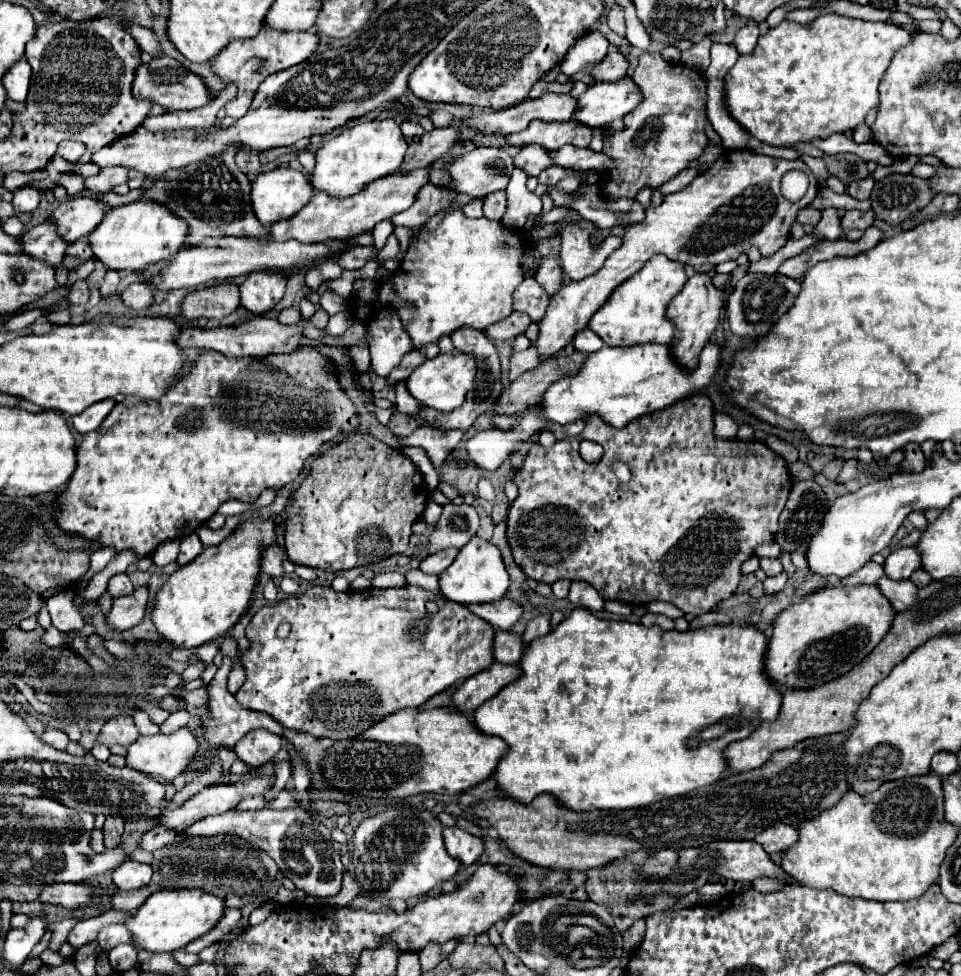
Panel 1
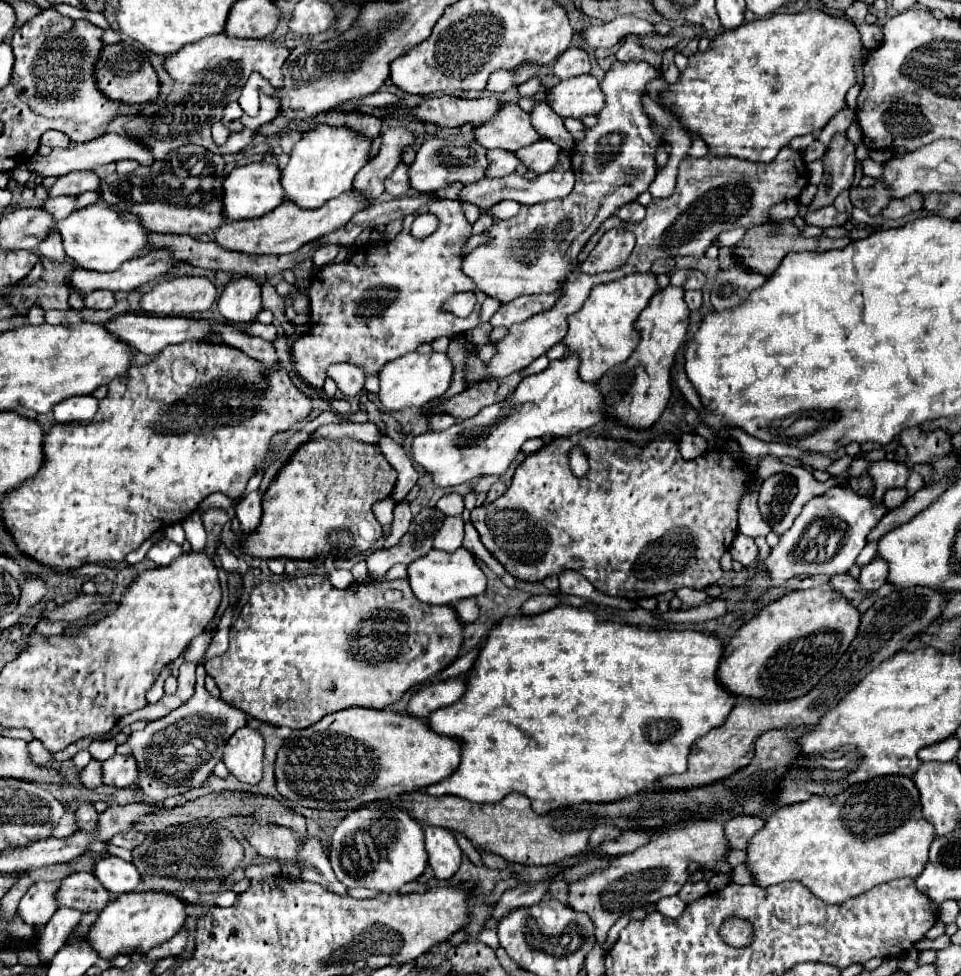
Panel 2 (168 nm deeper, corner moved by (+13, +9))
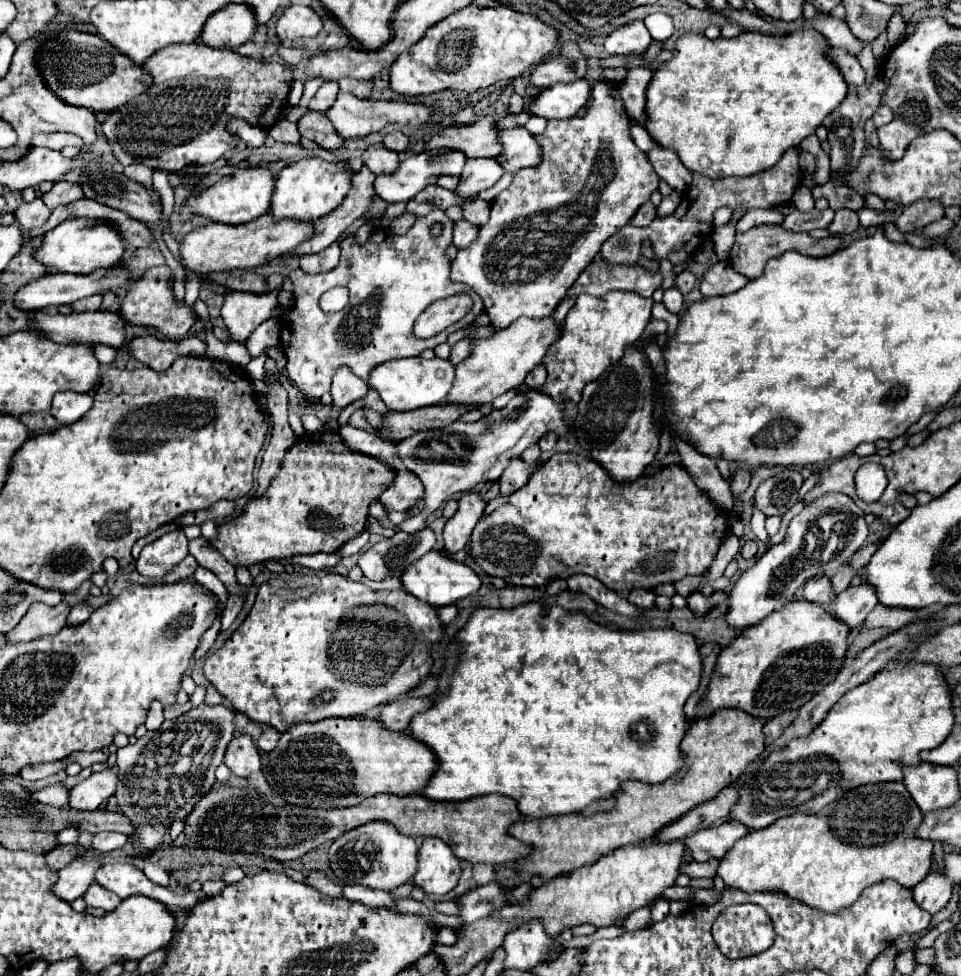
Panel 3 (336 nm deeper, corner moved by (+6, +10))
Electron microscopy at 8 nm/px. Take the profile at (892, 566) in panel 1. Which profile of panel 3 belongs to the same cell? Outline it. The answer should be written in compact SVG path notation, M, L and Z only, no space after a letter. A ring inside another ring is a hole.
M860 583L858 587L848 587L846 591L842 591L834 605L828 607L828 611L834 617L840 617L842 621L846 621L850 627L858 627L864 623L866 615L878 605L878 597L876 597L876 587L870 583Z

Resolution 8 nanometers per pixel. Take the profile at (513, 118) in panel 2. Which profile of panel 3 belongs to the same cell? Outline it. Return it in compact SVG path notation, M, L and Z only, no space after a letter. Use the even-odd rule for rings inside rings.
M486 115L472 125L448 127L436 133L424 149L458 149L464 151L468 157L496 157L498 153L502 153L498 133L500 129L496 127L496 121Z

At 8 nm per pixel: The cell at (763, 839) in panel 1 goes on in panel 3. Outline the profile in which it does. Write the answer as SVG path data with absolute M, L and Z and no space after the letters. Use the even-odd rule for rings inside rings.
M724 821L702 829L690 837L684 837L688 849L692 851L694 861L708 861L712 857L722 859L738 839L742 839L750 829L740 821Z

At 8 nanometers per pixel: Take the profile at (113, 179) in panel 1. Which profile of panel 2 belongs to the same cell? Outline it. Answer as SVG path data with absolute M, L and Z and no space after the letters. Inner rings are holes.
M71 172L55 180L55 184L47 190L49 198L57 196L79 196L89 190L99 188L99 178L93 172Z

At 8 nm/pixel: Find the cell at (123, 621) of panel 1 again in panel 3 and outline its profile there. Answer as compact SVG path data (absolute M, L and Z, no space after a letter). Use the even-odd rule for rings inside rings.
M34 603L30 605L22 621L10 633L6 633L6 641L18 643L18 641L30 641L40 635L54 635L64 627L70 609L72 607L68 603L60 603L56 607Z

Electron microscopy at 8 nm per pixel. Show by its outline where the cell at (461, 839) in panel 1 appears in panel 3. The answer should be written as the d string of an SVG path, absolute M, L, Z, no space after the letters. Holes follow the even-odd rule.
M426 837L420 845L414 885L422 887L426 893L446 895L458 885L460 875L460 859L452 853L450 845L438 837Z

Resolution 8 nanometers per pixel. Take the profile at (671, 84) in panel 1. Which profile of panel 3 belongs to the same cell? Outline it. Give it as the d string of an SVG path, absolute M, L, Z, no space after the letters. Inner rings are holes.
M598 81L594 83L594 103L588 109L588 113L584 117L570 117L570 119L550 119L548 127L544 133L536 135L538 141L542 141L542 165L538 165L536 169L522 169L516 173L512 185L502 191L494 201L492 201L492 213L490 213L490 221L486 225L480 227L480 237L468 247L468 249L460 249L456 259L452 261L452 281L462 281L468 287L472 287L474 291L480 293L482 301L484 301L484 311L490 317L492 327L496 329L504 329L508 327L512 321L516 321L518 317L532 317L532 319L542 319L554 313L556 305L564 299L568 287L576 281L576 277L580 275L582 269L586 269L586 265L590 265L590 261L598 255L602 243L614 235L620 227L624 227L630 217L638 211L640 205L644 205L650 195L658 189L658 175L652 167L652 163L648 161L648 155L644 151L640 151L630 135L630 117L626 113L622 95L620 95L622 83L612 83L612 81Z

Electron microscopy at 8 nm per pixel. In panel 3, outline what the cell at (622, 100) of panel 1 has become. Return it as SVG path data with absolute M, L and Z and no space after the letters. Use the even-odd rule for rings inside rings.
M578 79L570 85L552 85L544 89L536 101L530 105L532 115L546 119L574 117L590 101L592 85L586 79Z

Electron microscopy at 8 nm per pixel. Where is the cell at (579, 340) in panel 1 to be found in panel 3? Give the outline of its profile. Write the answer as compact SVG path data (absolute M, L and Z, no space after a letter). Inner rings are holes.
M544 365L536 366L526 377L525 383L529 388L538 388L542 386L547 378L547 371Z

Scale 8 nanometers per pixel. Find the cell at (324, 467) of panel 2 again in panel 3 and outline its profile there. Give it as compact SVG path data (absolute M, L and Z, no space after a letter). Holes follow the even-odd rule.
M318 431L302 435L296 445L286 453L282 461L282 471L270 483L266 497L262 501L252 501L246 505L244 513L218 527L218 539L212 541L212 547L222 551L224 559L230 565L246 565L268 561L268 559L284 559L292 555L308 555L308 553L336 553L344 543L352 541L360 533L366 531L368 525L368 507L376 501L396 479L396 471L382 463L376 457L352 451L336 431Z

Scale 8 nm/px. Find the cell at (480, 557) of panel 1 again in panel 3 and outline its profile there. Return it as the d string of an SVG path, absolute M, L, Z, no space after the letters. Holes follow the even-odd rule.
M432 549L430 553L426 553L418 561L414 561L414 565L410 565L410 569L406 569L406 573L402 573L402 581L404 581L406 591L410 591L414 597L418 597L420 601L430 603L434 607L452 605L468 595L474 595L482 587L482 581L474 569L470 569L466 563L454 561L444 551L436 551L436 549Z

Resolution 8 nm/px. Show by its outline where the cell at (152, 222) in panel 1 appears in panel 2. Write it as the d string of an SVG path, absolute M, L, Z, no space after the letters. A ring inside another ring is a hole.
M103 202L71 212L65 220L57 222L57 232L63 238L65 256L83 270L117 270L123 262L141 256L147 248L147 230L139 224L139 220L129 212L115 212Z

